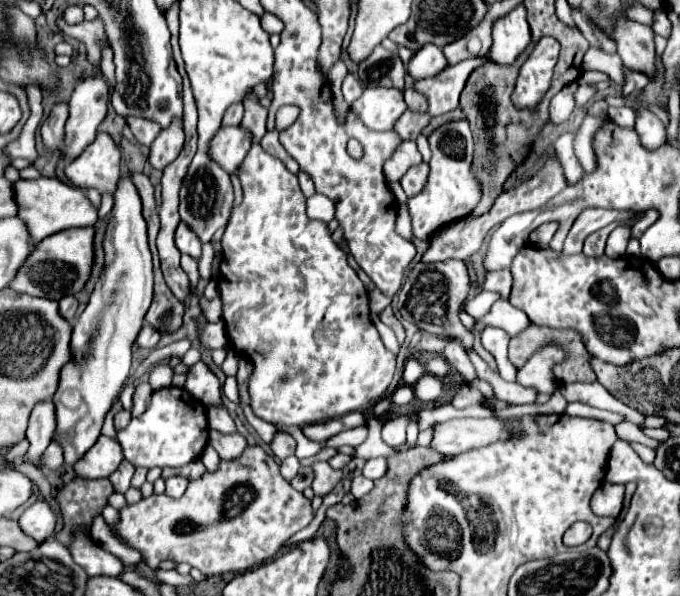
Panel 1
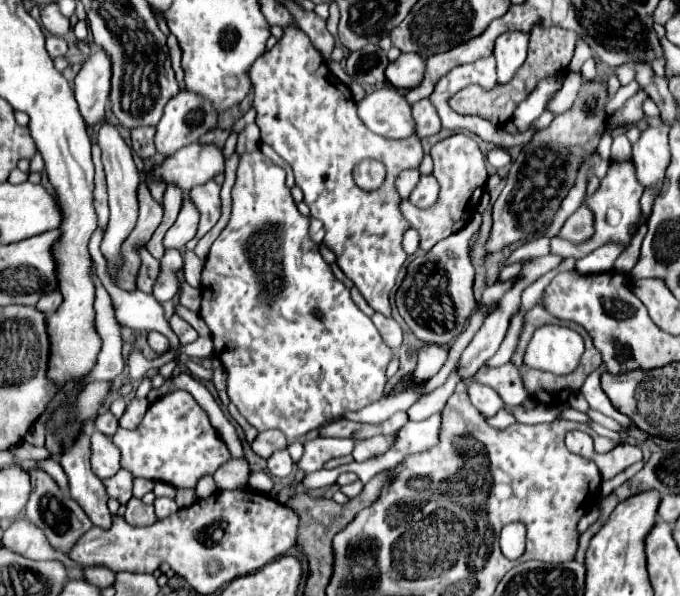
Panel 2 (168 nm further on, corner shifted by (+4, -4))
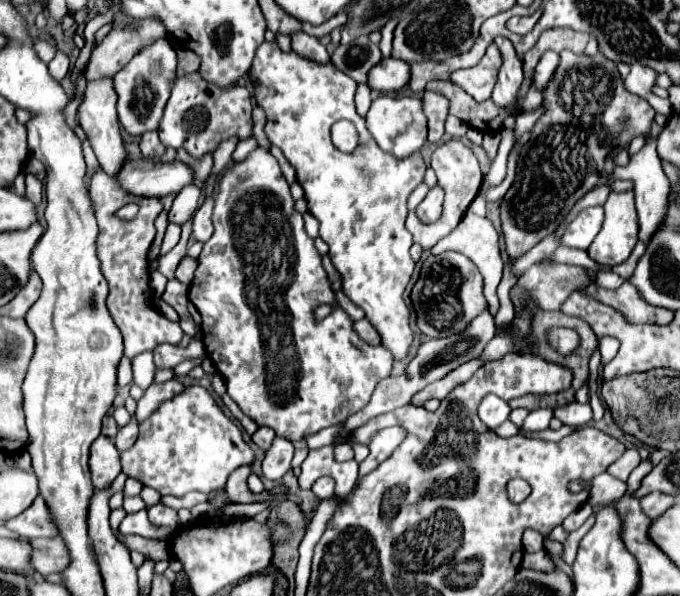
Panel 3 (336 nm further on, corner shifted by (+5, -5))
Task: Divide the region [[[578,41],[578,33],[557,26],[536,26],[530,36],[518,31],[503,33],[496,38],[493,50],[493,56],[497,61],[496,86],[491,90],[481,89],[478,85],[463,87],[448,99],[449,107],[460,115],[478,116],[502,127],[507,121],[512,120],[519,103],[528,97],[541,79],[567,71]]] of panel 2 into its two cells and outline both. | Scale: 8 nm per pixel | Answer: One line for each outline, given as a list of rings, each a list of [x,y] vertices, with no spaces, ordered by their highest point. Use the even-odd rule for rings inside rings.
[[[557,26],[534,27],[529,36],[527,59],[510,82],[504,85],[496,84],[491,90],[481,89],[478,85],[463,87],[455,95],[452,95],[452,98],[448,99],[449,107],[460,115],[478,116],[491,121],[495,126],[502,127],[507,121],[512,120],[513,113],[518,108],[519,103],[528,97],[528,94],[535,89],[536,84],[541,79],[567,71],[578,41],[578,33],[567,29]]]
[[[512,31],[496,38],[493,56],[497,61],[497,84],[510,82],[527,59],[529,36]]]

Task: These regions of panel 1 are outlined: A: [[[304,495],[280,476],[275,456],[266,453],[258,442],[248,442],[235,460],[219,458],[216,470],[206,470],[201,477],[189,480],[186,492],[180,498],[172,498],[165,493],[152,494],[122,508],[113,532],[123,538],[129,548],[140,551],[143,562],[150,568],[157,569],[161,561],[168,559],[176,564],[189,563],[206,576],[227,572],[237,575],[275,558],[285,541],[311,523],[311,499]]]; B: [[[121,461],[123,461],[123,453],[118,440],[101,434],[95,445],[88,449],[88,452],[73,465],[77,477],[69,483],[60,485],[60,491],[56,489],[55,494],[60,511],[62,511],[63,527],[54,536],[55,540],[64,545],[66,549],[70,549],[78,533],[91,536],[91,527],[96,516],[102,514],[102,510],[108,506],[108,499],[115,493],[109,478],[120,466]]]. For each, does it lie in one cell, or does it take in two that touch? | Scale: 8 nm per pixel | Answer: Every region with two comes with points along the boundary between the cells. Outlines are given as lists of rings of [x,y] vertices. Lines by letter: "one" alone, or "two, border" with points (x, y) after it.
A: one
B: two, border (77, 477), (93, 478), (108, 478)

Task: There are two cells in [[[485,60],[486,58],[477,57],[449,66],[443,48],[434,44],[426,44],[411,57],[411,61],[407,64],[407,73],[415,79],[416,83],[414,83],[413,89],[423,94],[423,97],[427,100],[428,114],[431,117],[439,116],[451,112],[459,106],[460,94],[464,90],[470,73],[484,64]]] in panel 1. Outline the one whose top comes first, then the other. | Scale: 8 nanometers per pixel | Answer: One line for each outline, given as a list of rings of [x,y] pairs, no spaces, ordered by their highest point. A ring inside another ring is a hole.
[[[426,44],[417,51],[407,64],[407,73],[415,81],[434,77],[449,67],[449,61],[444,55],[444,50],[434,44]]]
[[[486,58],[468,59],[446,67],[434,77],[415,81],[413,89],[427,100],[430,116],[451,112],[459,106],[459,98],[470,73],[484,64]]]

